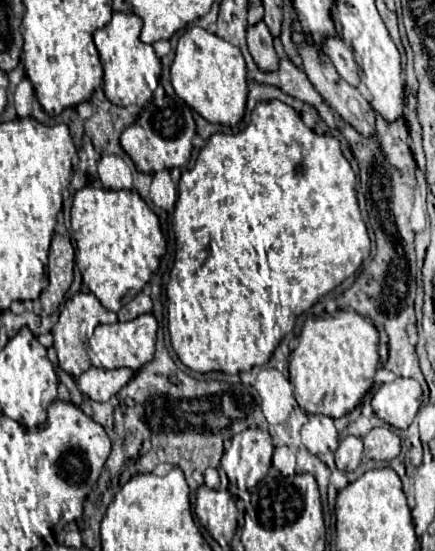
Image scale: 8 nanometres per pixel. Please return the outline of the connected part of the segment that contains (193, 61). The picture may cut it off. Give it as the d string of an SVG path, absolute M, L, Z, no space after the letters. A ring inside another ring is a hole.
M188 27L176 45L176 57L170 67L172 87L180 99L184 99L206 121L234 127L242 121L246 109L246 63L234 45L208 33L202 27Z

